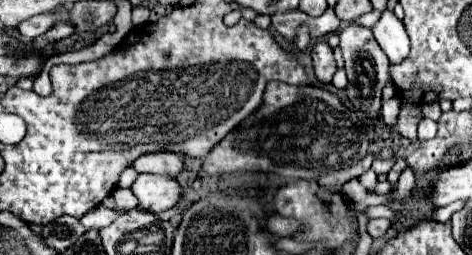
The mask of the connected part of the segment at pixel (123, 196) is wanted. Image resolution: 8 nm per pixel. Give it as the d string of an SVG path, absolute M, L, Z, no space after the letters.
M116 189L116 191L112 193L112 197L114 197L116 203L118 203L118 209L116 209L116 211L138 207L138 199L136 199L136 195L134 195L130 189Z

